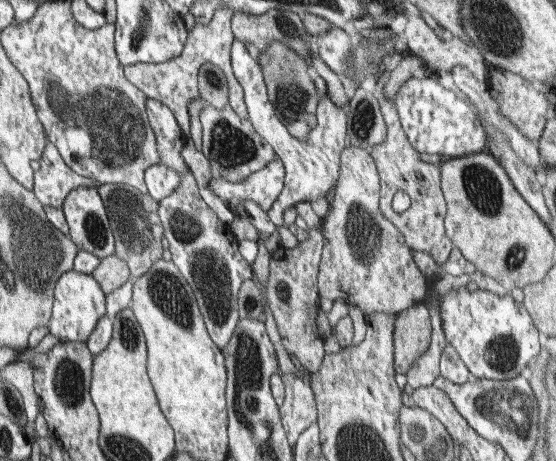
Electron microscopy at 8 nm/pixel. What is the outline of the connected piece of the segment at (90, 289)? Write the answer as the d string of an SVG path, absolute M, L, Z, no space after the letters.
M73 269L63 273L56 282L49 333L67 342L86 342L100 318L109 315L106 294L92 274Z

